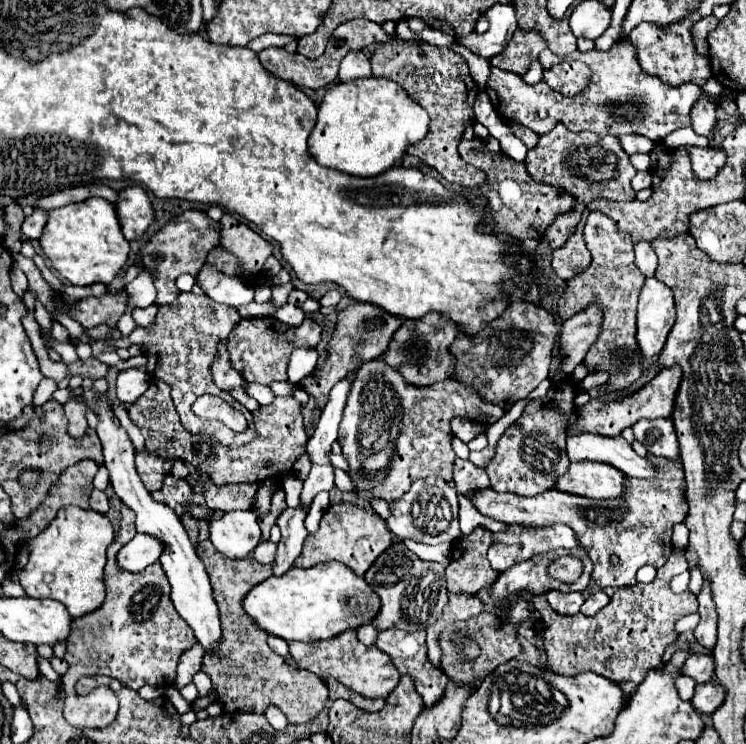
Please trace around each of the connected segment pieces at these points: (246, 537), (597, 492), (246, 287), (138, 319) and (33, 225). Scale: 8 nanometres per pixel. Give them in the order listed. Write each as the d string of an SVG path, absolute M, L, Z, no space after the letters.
M234 510L234 512L224 512L220 518L210 518L208 532L216 550L226 554L228 558L246 558L248 554L252 554L252 550L260 542L260 526L258 526L254 510L246 510L246 512Z
M574 462L554 484L556 490L578 494L584 498L618 498L622 494L624 474L600 462Z
M206 264L200 270L200 274L196 276L196 284L214 302L222 302L222 304L230 304L230 306L250 304L254 298L254 288L250 284L246 284L234 276L228 276L210 264Z
M152 304L152 306L148 306L148 308L136 308L136 310L132 312L132 318L134 318L134 322L140 324L140 326L150 326L156 312L158 312L158 306Z
M34 210L32 216L28 216L22 224L22 234L26 240L38 240L42 230L44 230L44 224L46 224L46 212L42 210Z

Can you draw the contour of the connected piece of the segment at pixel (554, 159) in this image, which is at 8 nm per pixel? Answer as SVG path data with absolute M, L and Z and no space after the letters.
M558 124L554 126L552 132L540 136L540 142L536 148L528 150L526 168L534 180L550 182L552 186L558 186L560 190L570 190L576 196L574 210L570 214L558 216L546 228L544 236L552 248L562 248L566 244L566 240L574 234L586 206L594 198L610 198L616 202L628 202L628 200L634 200L636 196L632 188L632 178L636 176L636 168L632 166L630 156L622 150L618 138L614 136L598 136L592 132L570 134L566 126Z

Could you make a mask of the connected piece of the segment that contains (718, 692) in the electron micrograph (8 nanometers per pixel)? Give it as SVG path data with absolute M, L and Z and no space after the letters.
M712 682L698 684L696 694L692 698L692 706L702 714L712 714L722 706L724 696L726 696L726 690L722 684L712 684Z

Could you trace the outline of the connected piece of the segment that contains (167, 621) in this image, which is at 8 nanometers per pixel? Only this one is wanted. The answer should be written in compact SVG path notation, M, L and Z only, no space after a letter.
M128 506L120 508L120 530L108 546L108 564L104 570L106 600L96 612L76 618L72 622L70 638L66 640L68 650L64 660L68 662L68 672L62 676L62 688L66 690L64 718L78 728L104 728L114 720L110 714L90 714L90 706L78 708L78 694L74 692L78 678L106 674L132 690L140 690L144 684L170 688L174 686L178 658L196 644L190 626L178 616L174 604L170 602L168 578L160 562L138 574L126 572L116 564L118 550L137 534L135 518L135 513Z

